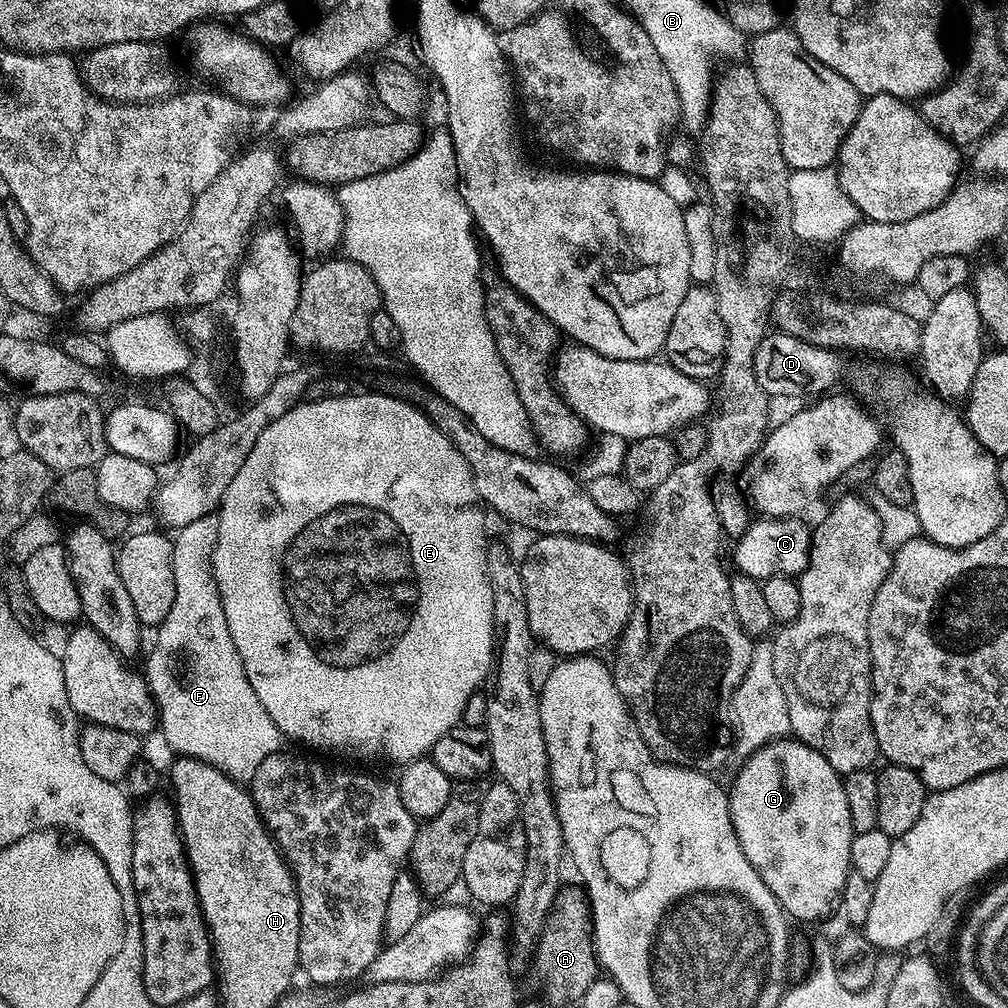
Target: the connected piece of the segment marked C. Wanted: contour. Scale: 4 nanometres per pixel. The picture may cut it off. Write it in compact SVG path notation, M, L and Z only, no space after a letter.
M760 518L735 541L734 567L739 573L763 582L774 576L799 577L808 568L811 529L798 518Z

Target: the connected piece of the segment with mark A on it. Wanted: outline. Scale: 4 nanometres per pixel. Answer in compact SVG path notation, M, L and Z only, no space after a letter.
M561 887L544 922L534 949L534 961L544 979L544 992L552 1004L578 1002L586 994L586 986L598 979L598 961L592 946L592 918L588 897L579 887Z

